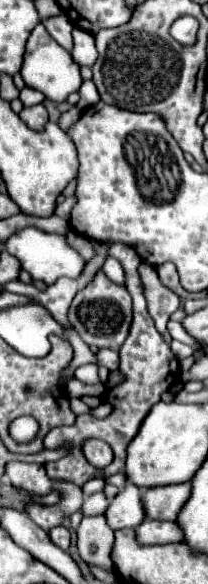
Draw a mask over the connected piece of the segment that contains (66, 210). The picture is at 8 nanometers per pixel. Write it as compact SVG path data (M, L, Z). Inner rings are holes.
M71 195L70 197L66 198L61 204L57 205L54 213L59 217L68 220L75 203L77 203L77 197L75 197L75 195Z

